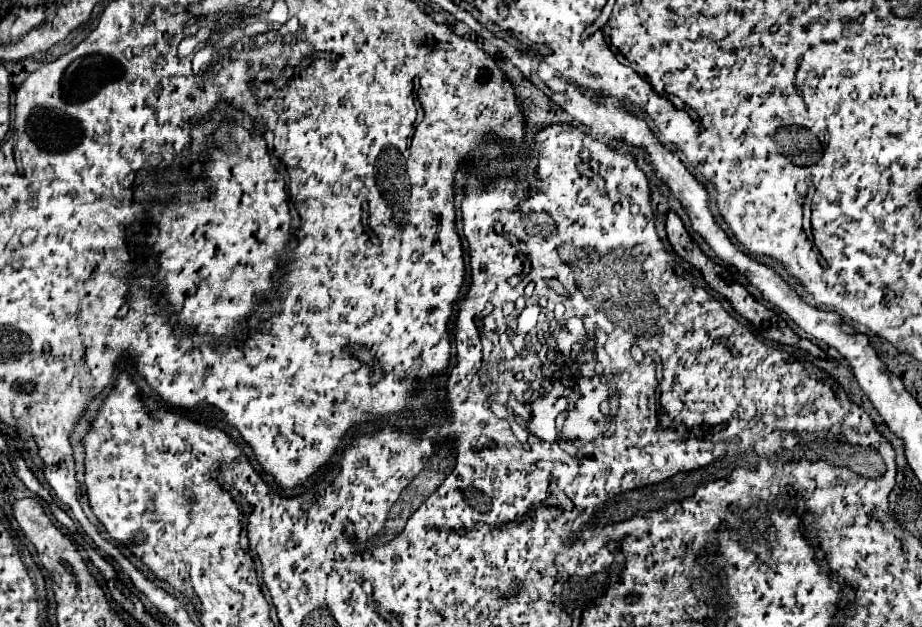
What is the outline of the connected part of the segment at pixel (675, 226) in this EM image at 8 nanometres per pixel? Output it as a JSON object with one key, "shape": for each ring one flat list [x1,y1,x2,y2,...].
{"shape":[[669,213,667,215,667,237,669,237,669,243,673,245,673,249,677,251,677,255,681,255,683,259,691,261,695,267,705,257,701,251,695,249,689,233,685,231,681,219,675,213]]}

